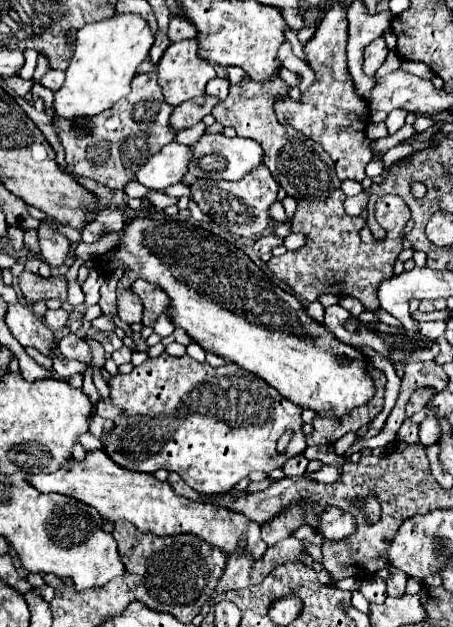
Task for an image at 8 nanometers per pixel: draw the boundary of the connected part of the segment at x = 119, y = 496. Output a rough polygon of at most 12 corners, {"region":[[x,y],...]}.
{"region":[[102,449],[54,473],[60,493],[154,535],[194,533],[228,555],[260,559],[258,523],[180,497],[168,481],[122,469]]}

